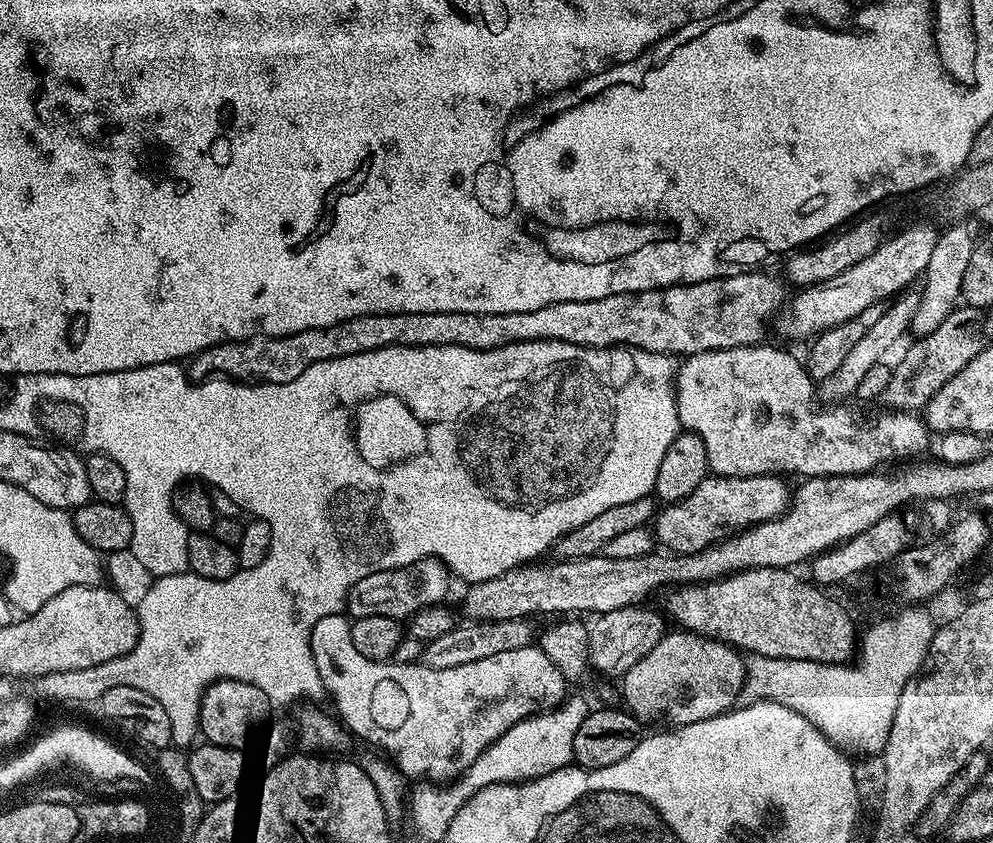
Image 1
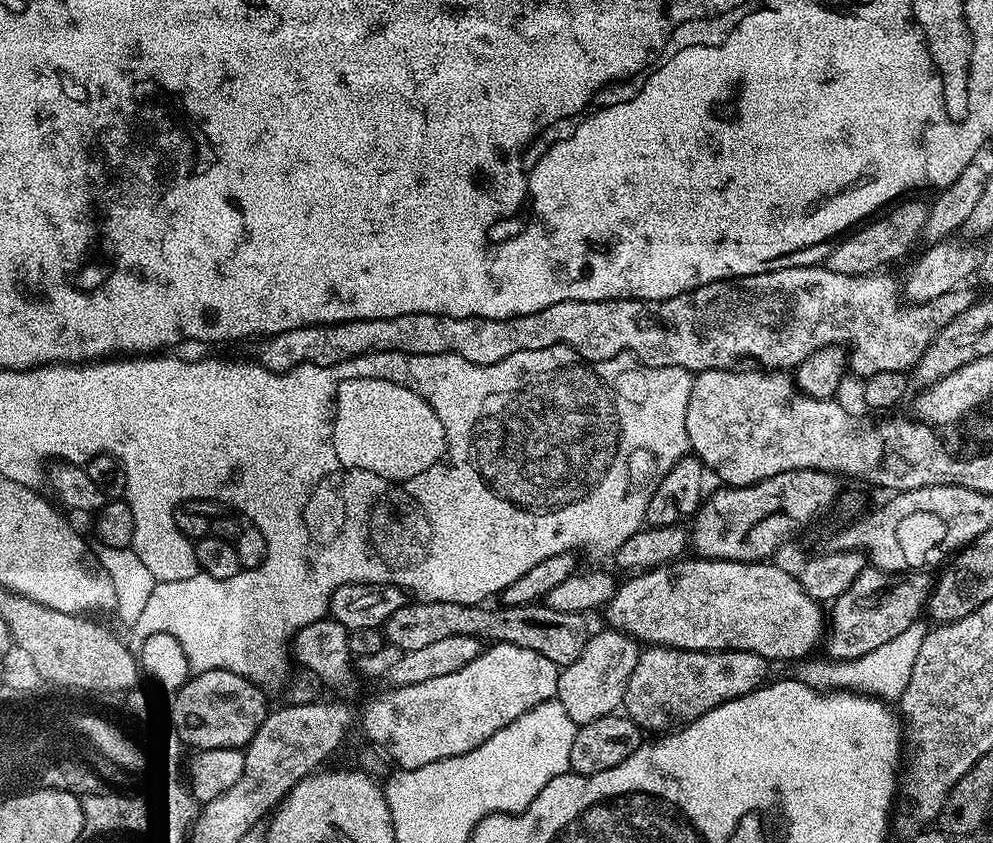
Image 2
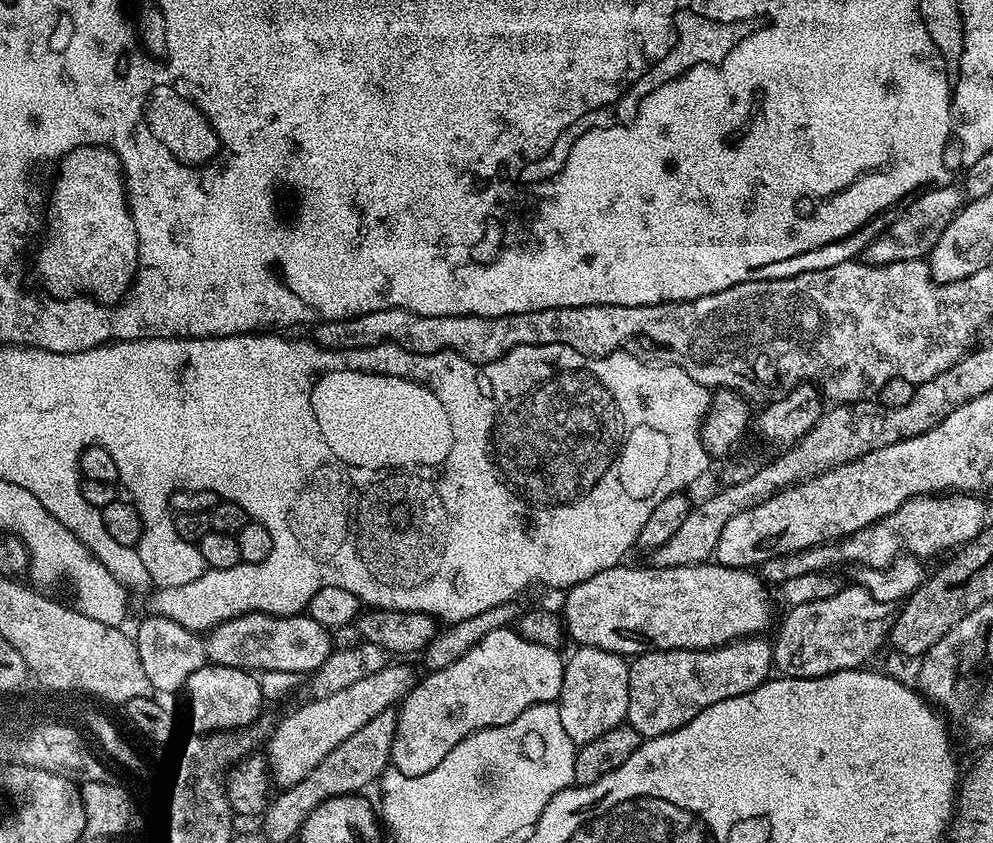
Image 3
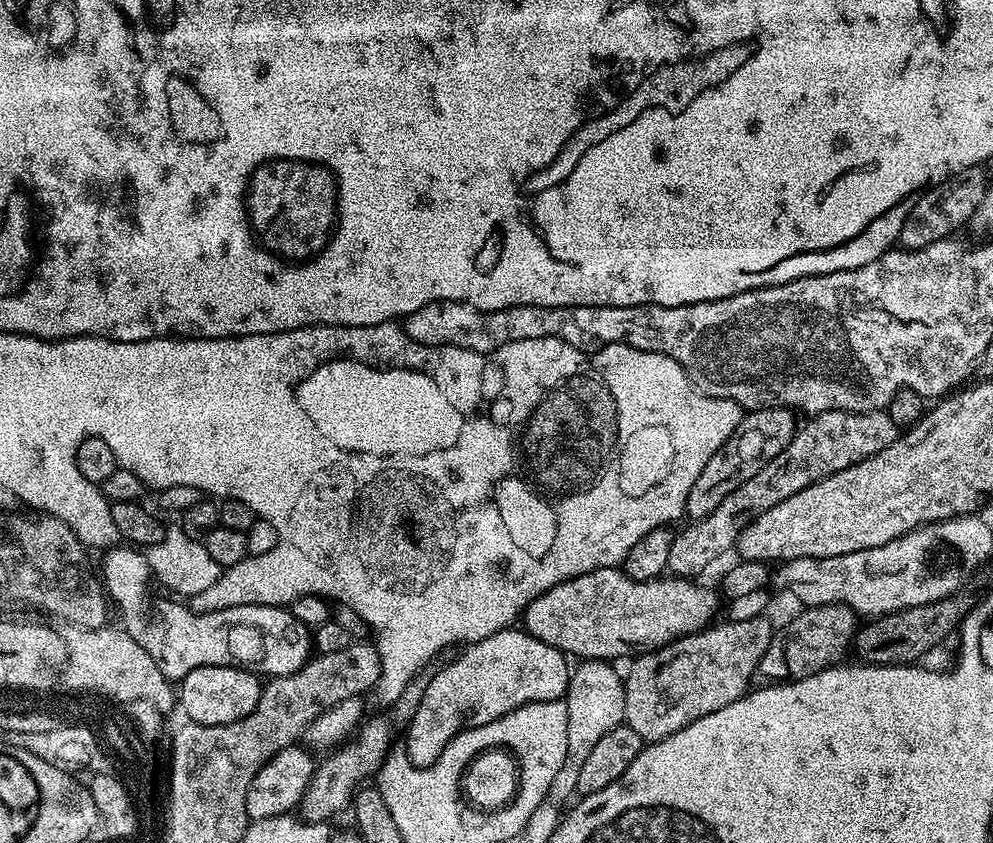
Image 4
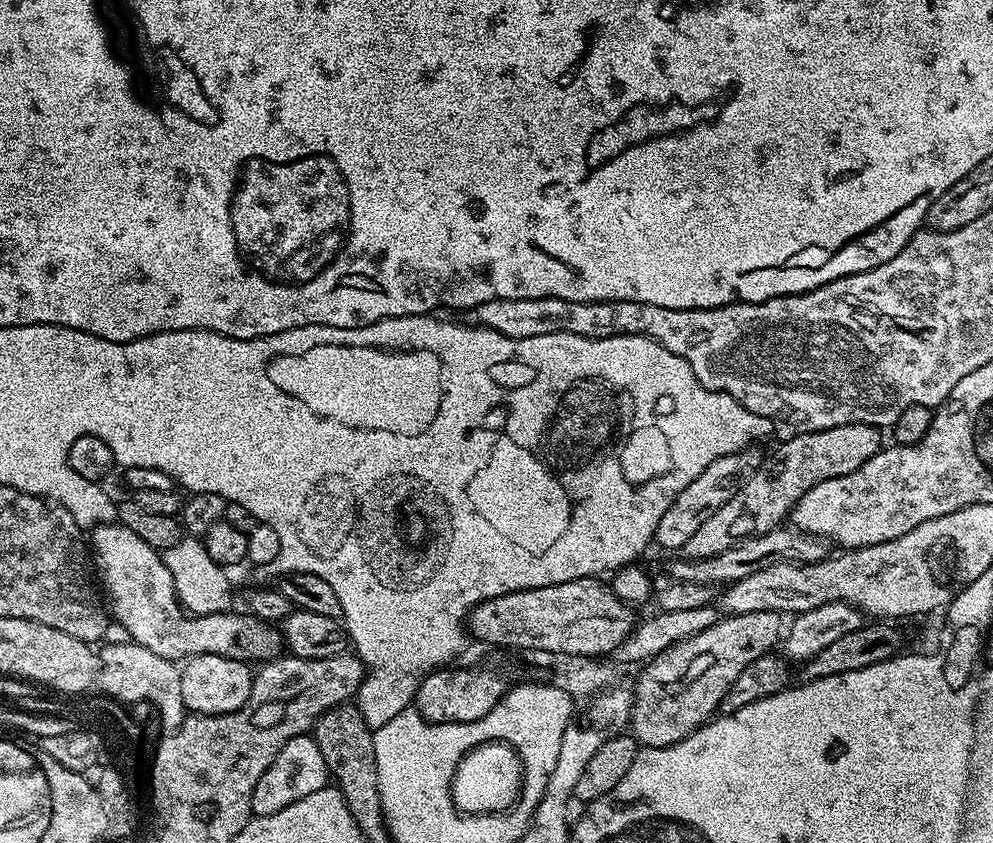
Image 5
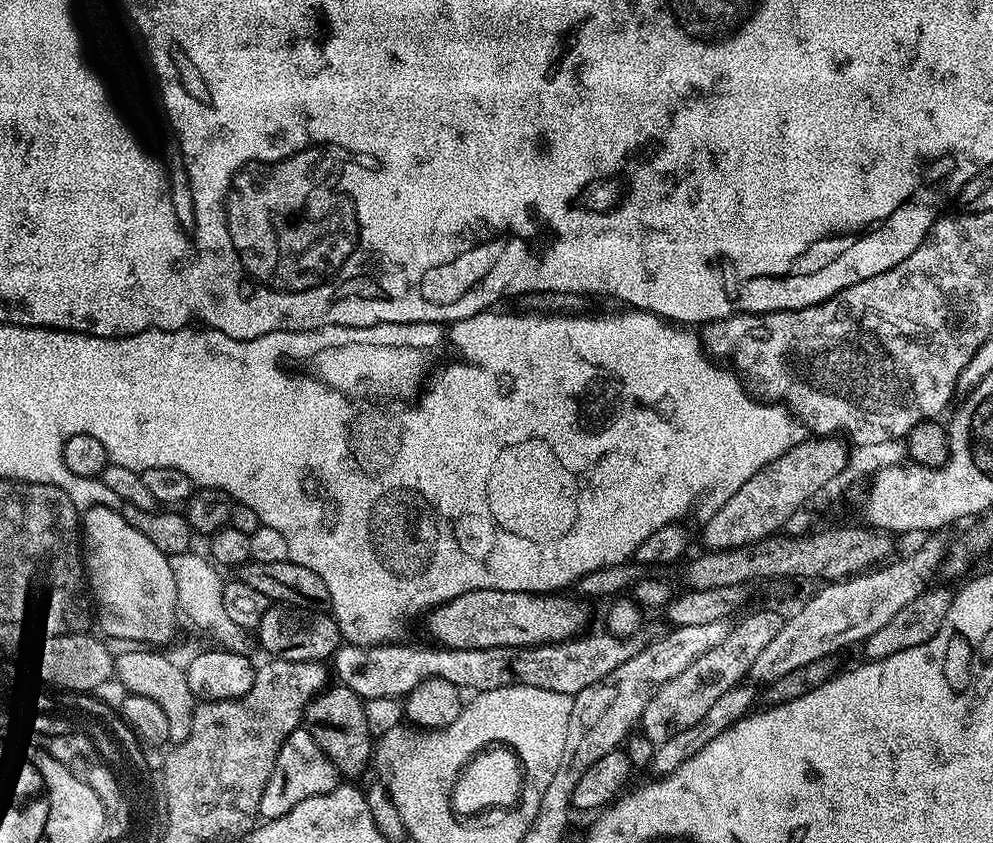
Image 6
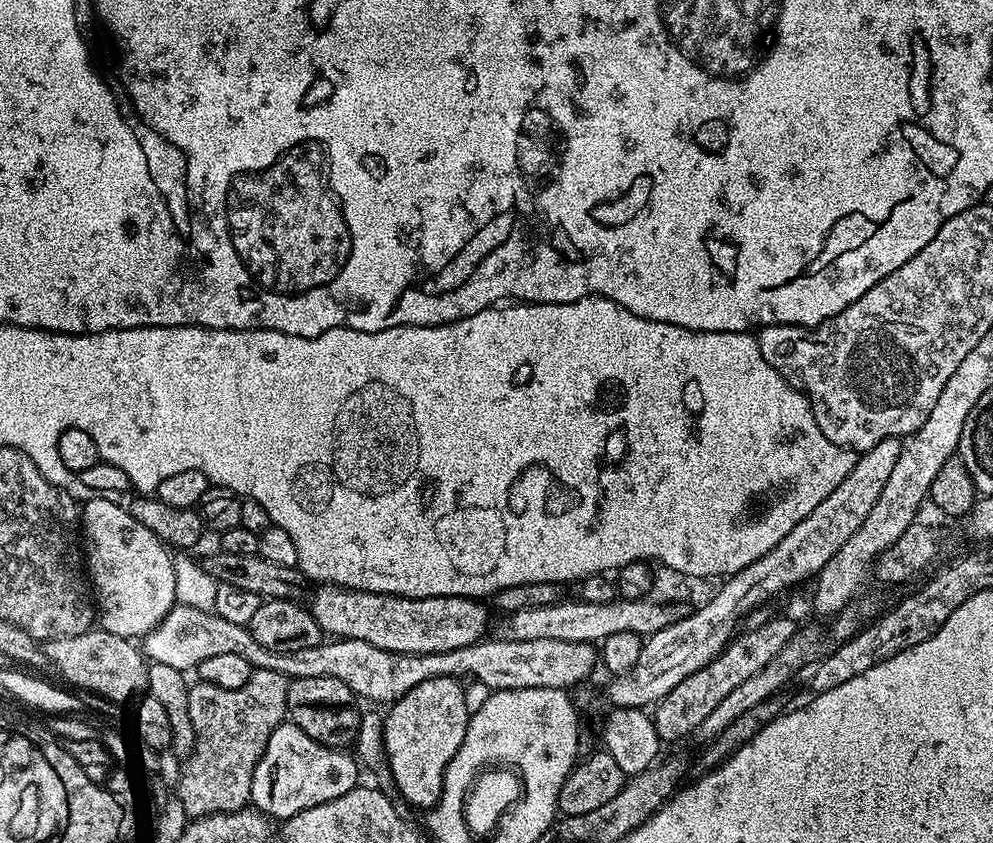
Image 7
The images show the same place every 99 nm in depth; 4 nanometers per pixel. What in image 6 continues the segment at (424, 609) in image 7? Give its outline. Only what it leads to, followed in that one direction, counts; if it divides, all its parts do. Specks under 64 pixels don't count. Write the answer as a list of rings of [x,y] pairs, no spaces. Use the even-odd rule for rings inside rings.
[[[470,590],[427,613],[428,632],[439,647],[458,650],[560,644],[581,635],[588,620],[588,612],[583,608],[585,605],[571,595],[564,595],[568,594]]]

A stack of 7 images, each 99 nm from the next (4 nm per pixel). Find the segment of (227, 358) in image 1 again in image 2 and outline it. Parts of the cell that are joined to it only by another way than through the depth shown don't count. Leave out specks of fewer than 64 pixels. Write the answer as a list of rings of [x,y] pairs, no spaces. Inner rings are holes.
[[[815,263],[797,264],[795,268],[779,268],[773,272],[763,272],[753,276],[735,276],[732,280],[719,280],[698,286],[689,292],[678,294],[669,300],[571,300],[570,302],[558,302],[554,306],[546,306],[546,310],[538,310],[534,314],[522,314],[509,320],[495,320],[494,318],[482,318],[481,316],[439,316],[438,314],[402,314],[394,318],[366,318],[365,320],[347,320],[337,324],[311,324],[298,330],[286,330],[278,333],[277,336],[269,336],[261,339],[256,348],[255,359],[266,370],[271,372],[289,372],[291,368],[297,368],[299,364],[317,364],[318,366],[334,366],[347,360],[358,360],[366,354],[378,354],[379,352],[402,352],[408,354],[458,354],[466,358],[466,362],[475,364],[493,364],[502,362],[502,358],[510,358],[510,354],[518,354],[522,350],[546,350],[550,346],[564,344],[573,348],[580,355],[582,360],[595,362],[598,360],[614,360],[621,354],[631,354],[639,359],[641,364],[649,364],[652,368],[684,368],[690,373],[705,372],[706,370],[718,370],[719,368],[730,368],[739,365],[741,362],[755,362],[764,370],[795,370],[804,359],[814,354],[816,350],[832,345],[846,346],[848,365],[853,372],[856,371],[860,378],[867,378],[878,374],[882,370],[894,370],[895,372],[907,373],[915,369],[916,363],[926,354],[930,342],[934,342],[936,335],[950,323],[958,314],[962,314],[974,302],[974,296],[967,292],[967,287],[961,286],[955,292],[947,292],[938,298],[934,298],[925,304],[914,304],[905,302],[902,299],[901,281],[896,281],[888,274],[873,274],[870,276],[851,276],[850,274],[834,274],[827,266],[817,266]]]

